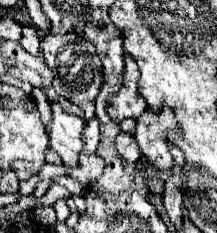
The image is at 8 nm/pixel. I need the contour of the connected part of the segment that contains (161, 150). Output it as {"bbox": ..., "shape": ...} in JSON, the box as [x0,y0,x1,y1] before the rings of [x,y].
{"bbox":[135,107,177,171],"shape":[[[163,107],[163,111],[151,113],[145,111],[141,117],[137,117],[135,127],[135,139],[143,151],[143,155],[159,169],[169,171],[173,167],[173,157],[169,153],[169,139],[167,133],[177,129],[177,121],[173,113],[169,113],[169,107]]]}

